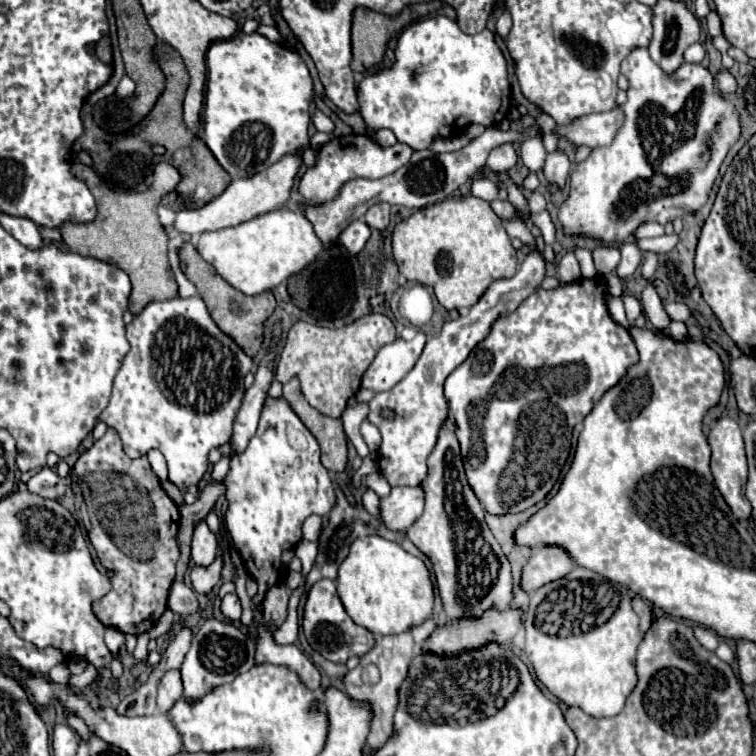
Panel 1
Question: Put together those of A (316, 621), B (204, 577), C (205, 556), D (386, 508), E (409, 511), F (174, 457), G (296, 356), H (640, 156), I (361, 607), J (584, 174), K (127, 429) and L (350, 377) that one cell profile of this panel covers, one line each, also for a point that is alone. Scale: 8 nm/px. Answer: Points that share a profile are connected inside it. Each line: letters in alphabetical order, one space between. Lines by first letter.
A
B
C
D E
F K
G L
H J
I

